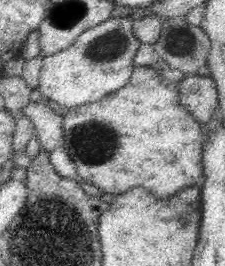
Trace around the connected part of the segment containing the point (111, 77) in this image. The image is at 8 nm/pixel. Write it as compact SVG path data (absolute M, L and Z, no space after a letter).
M122 17L105 20L85 30L74 46L44 57L36 89L44 100L52 100L68 110L96 103L129 83L135 69L134 57L141 44L134 35L132 20Z

